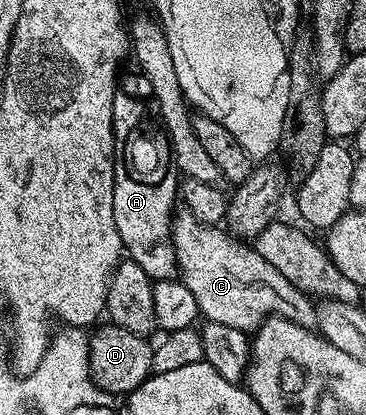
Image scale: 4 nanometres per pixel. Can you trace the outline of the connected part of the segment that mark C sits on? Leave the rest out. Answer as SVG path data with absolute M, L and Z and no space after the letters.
M180 206L171 221L171 244L175 247L178 278L189 289L189 293L193 293L193 301L197 301L199 314L206 322L229 325L229 329L241 329L251 333L265 320L275 316L293 321L302 327L315 327L316 306L312 300L302 291L298 291L285 277L281 277L281 273L277 273L277 269L273 269L273 265L265 261L265 257L255 252L254 246L239 242L222 226L197 221L197 217L193 217L187 207Z

